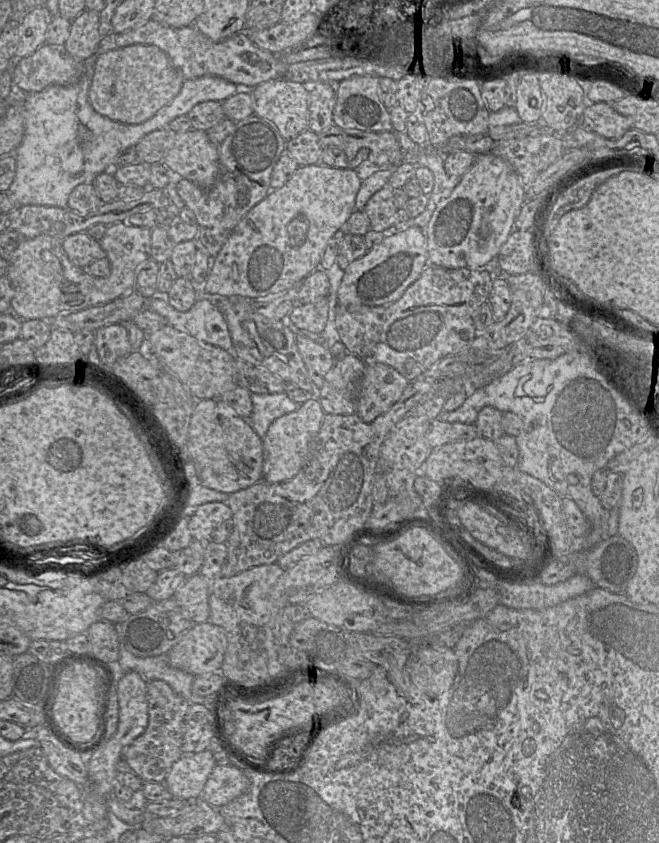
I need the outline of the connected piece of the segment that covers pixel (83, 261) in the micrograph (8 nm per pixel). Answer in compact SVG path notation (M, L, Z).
M85 232L71 234L61 241L62 247L71 262L80 267L87 267L91 262L105 256L100 241Z

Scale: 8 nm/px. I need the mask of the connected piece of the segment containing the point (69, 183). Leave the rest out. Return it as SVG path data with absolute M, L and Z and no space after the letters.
M92 61L86 62L86 73L72 85L50 86L42 91L26 94L23 105L25 132L22 142L14 151L16 171L7 195L18 205L54 206L68 208L68 198L79 184L91 183L99 174L110 171L114 159L125 149L134 147L145 135L166 129L175 118L187 115L194 106L206 101L223 102L238 93L238 85L217 76L202 76L185 80L179 94L154 116L140 124L125 124L96 112L88 99L91 84Z

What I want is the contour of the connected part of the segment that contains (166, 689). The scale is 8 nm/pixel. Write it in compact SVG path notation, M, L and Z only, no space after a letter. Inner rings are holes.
M162 680L148 681L149 721L145 732L123 751L124 760L145 782L164 783L171 768L182 756L185 716L190 703Z

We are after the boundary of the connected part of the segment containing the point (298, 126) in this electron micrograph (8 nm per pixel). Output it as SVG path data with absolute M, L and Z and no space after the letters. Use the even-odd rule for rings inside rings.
M279 78L254 87L251 95L254 114L273 123L286 142L308 129L309 91L303 83Z

